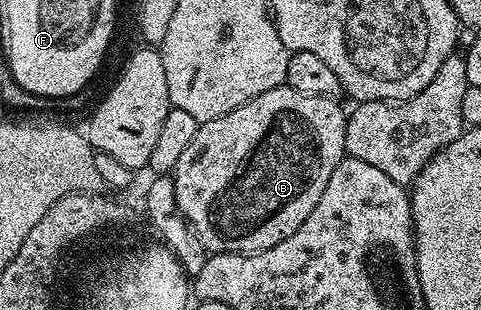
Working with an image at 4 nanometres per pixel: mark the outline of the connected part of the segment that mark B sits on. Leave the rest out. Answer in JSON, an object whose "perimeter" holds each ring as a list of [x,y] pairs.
{"perimeter":[[[284,83],[269,91],[261,91],[261,95],[241,103],[241,107],[237,107],[217,119],[200,124],[197,135],[193,135],[192,141],[189,142],[189,148],[181,155],[181,159],[177,159],[173,176],[177,191],[177,207],[181,207],[185,219],[191,224],[193,231],[197,231],[197,239],[201,239],[208,254],[265,251],[269,247],[289,239],[289,235],[293,235],[293,231],[297,231],[297,227],[301,227],[301,223],[305,223],[305,219],[309,219],[309,211],[313,211],[313,207],[317,207],[317,199],[321,199],[321,191],[325,191],[325,187],[329,187],[329,175],[333,175],[333,171],[337,171],[337,167],[342,163],[347,152],[345,127],[349,113],[346,108],[343,110],[338,105],[339,103],[333,97],[305,95],[301,91],[293,91]]]}

